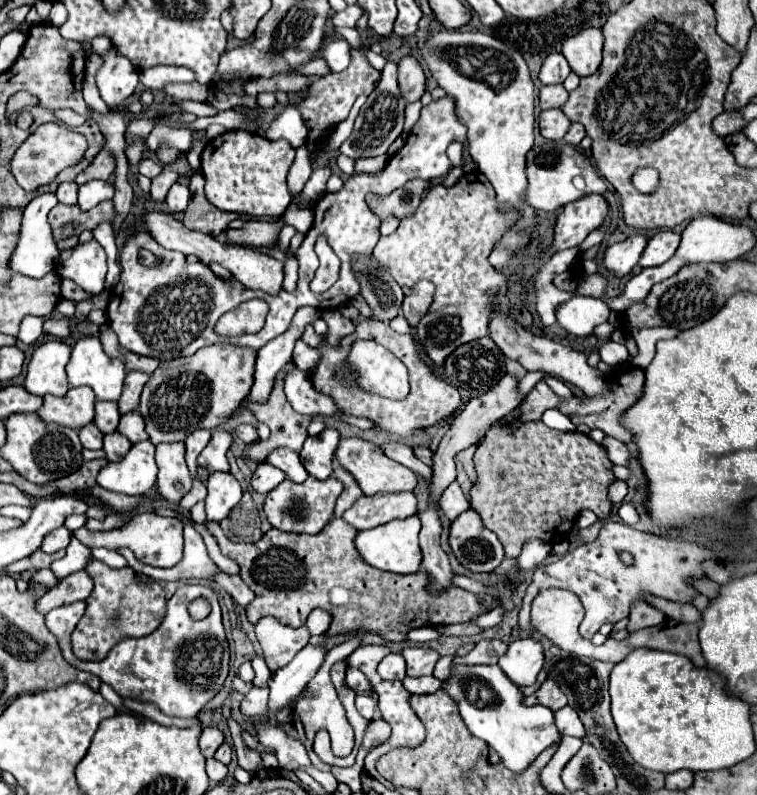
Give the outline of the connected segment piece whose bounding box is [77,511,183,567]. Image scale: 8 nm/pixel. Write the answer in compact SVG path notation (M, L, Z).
M153 511L135 513L135 517L127 527L115 529L115 531L89 531L87 527L77 529L77 539L91 549L129 547L141 563L151 567L175 567L183 559L183 523L177 517L161 517L161 515L155 515Z

